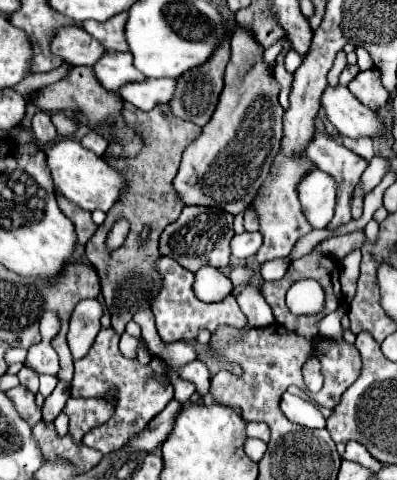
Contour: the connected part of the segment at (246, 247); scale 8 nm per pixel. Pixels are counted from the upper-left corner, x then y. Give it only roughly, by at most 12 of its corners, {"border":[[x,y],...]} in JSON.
{"border":[[261,233],[231,239],[231,253],[245,261],[261,247]]}

